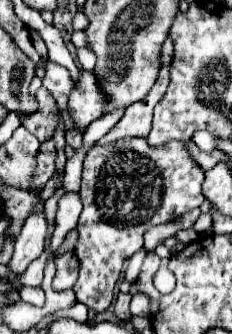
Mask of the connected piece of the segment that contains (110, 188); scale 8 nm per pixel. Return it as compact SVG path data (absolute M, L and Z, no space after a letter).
M119 139L109 145L95 145L83 165L83 181L79 189L79 197L83 203L83 213L77 225L77 243L73 253L79 259L79 279L73 285L77 301L87 305L87 309L101 313L111 305L113 289L119 279L123 263L143 247L143 235L149 227L169 223L181 217L185 211L195 209L203 203L201 197L201 181L203 173L189 161L189 153L185 153L185 145L181 141L169 141L161 147L149 147L147 141L141 139Z

